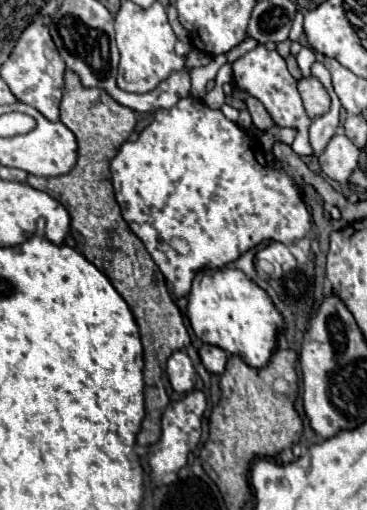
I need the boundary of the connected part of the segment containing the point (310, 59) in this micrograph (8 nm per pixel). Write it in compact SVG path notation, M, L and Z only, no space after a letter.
M302 47L302 49L300 49L300 53L296 55L296 59L298 59L298 65L300 65L302 73L304 73L304 75L310 75L310 67L312 67L312 65L314 65L314 61L316 61L314 51L312 51L312 49L308 49L308 47Z

